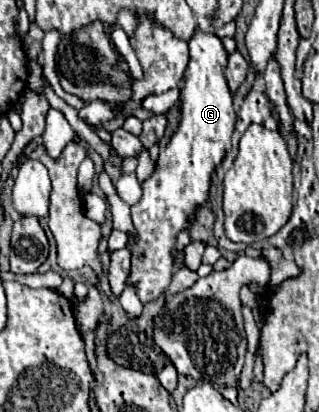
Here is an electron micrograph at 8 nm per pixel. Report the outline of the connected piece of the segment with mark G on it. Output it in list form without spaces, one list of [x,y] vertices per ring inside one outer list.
[[[196,30],[192,40],[188,42],[190,46],[190,64],[184,72],[184,88],[180,92],[180,102],[182,102],[182,120],[178,130],[174,132],[172,140],[164,150],[160,150],[160,156],[156,160],[156,168],[148,180],[142,182],[142,200],[132,206],[132,222],[136,234],[128,234],[128,250],[132,252],[132,268],[130,276],[126,280],[126,286],[134,286],[138,298],[142,304],[152,302],[166,294],[170,280],[172,280],[172,270],[174,270],[174,246],[176,246],[176,234],[182,230],[190,230],[192,226],[192,216],[196,210],[208,202],[208,192],[210,192],[210,178],[212,172],[222,164],[224,156],[230,152],[230,138],[234,132],[236,124],[236,112],[232,108],[232,96],[228,90],[228,84],[224,80],[224,68],[228,62],[228,54],[222,46],[222,40],[210,32]]]

